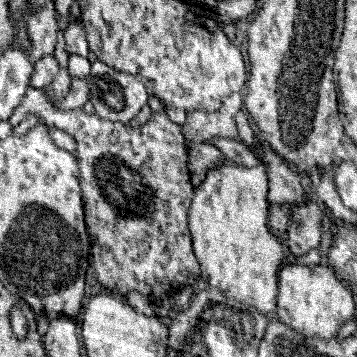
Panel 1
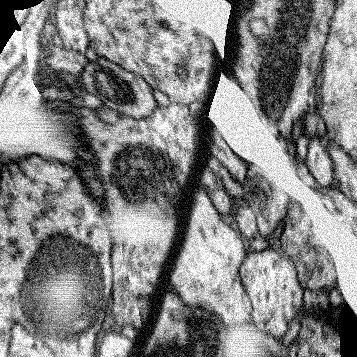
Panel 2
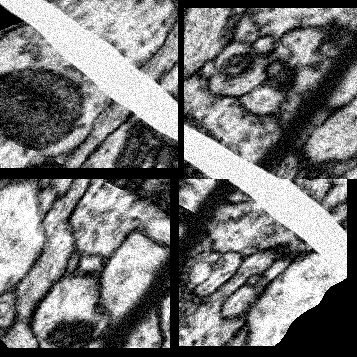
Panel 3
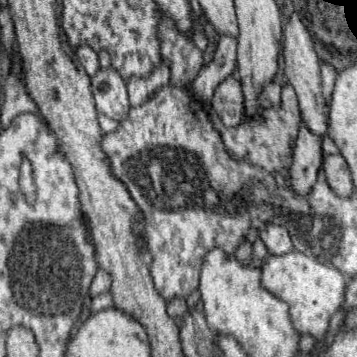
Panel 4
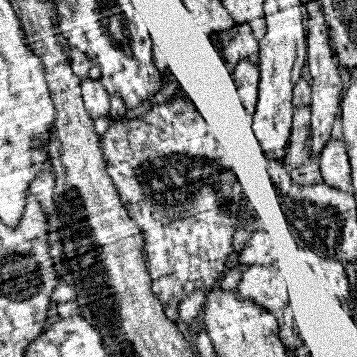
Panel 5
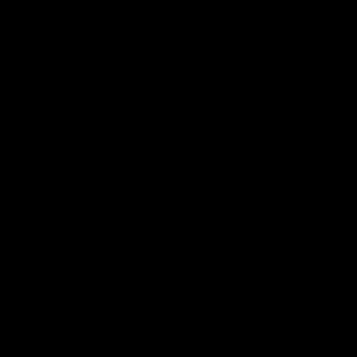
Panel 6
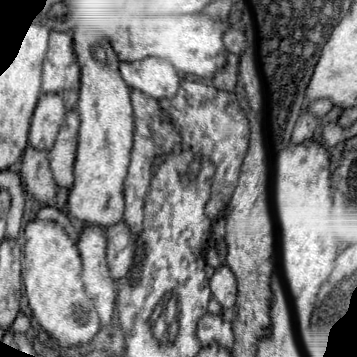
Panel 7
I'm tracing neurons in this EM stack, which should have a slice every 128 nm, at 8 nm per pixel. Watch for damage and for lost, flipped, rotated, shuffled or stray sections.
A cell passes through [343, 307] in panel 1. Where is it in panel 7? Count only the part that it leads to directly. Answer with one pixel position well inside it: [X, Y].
[189, 43]

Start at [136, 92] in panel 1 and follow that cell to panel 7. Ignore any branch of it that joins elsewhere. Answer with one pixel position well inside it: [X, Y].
[223, 282]

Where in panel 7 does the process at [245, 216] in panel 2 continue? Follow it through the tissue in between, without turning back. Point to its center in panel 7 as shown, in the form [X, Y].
[152, 77]

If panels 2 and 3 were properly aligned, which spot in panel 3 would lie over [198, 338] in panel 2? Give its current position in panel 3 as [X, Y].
[88, 323]

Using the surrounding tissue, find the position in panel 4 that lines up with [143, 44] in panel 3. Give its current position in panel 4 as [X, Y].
[50, 167]

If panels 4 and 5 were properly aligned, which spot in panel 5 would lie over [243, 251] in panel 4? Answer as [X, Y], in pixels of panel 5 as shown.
[229, 260]

